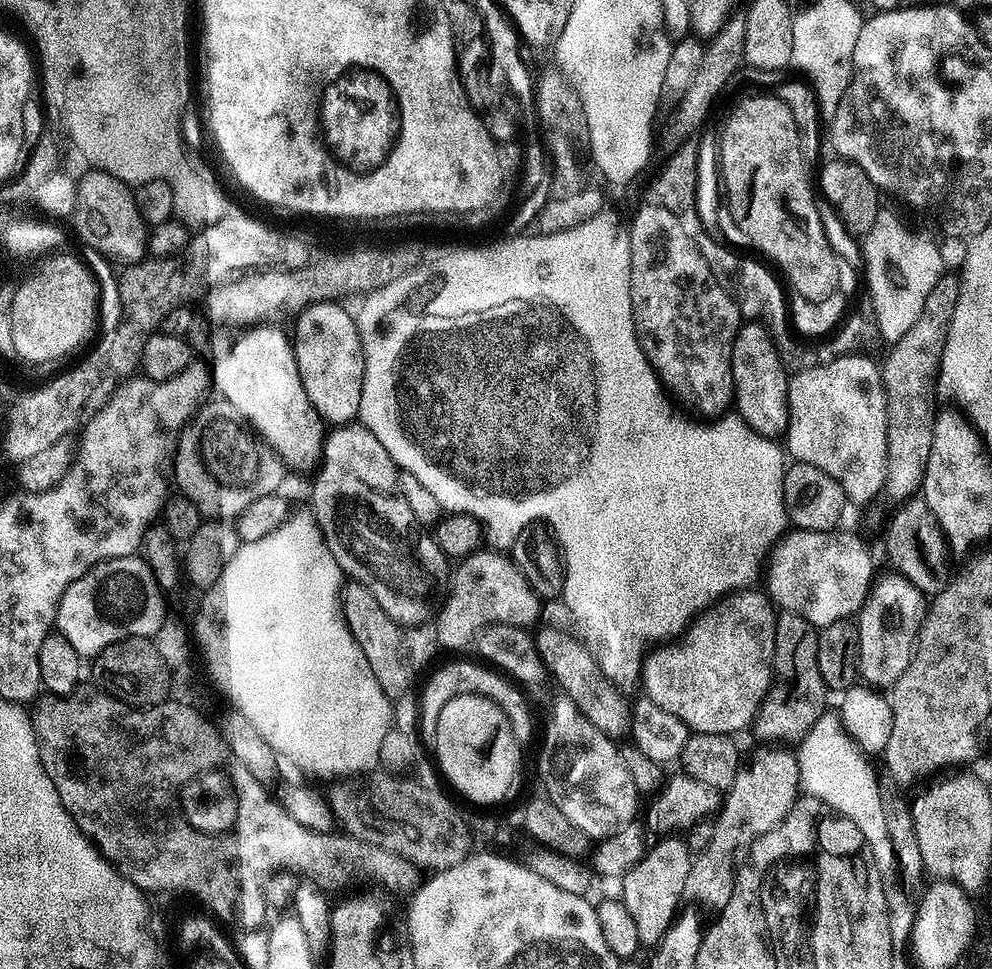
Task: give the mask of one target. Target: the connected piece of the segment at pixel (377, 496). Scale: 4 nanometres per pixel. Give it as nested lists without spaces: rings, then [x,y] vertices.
[[[360,422],[333,427],[324,437],[324,454],[314,479],[310,511],[341,573],[366,586],[396,624],[409,626],[431,621],[448,594],[450,560],[437,544],[435,535],[414,518],[414,510],[410,510],[410,502],[402,494],[396,463],[386,454],[386,446],[378,442],[375,431]]]

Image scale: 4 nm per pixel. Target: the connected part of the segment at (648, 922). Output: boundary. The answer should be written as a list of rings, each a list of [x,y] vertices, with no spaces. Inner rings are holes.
[[[660,838],[653,843],[644,857],[622,877],[624,893],[622,899],[626,910],[634,917],[641,945],[655,946],[660,943],[666,930],[678,915],[682,904],[682,886],[686,874],[690,874],[693,853],[689,852],[685,841],[680,838]]]

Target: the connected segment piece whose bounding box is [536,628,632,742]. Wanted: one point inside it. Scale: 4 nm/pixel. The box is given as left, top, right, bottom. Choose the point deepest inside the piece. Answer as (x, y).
(581, 680)

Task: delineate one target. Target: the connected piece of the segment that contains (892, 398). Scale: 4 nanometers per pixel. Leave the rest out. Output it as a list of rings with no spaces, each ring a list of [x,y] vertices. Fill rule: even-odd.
[[[956,274],[940,276],[930,294],[926,294],[926,306],[922,306],[918,322],[914,322],[914,326],[910,326],[910,330],[887,349],[888,357],[882,360],[884,394],[888,404],[888,464],[884,470],[882,492],[895,502],[915,497],[924,482],[926,462],[930,458],[932,423],[936,421],[938,411],[932,387],[938,384],[940,359],[954,318],[954,306],[958,306],[960,282]]]

